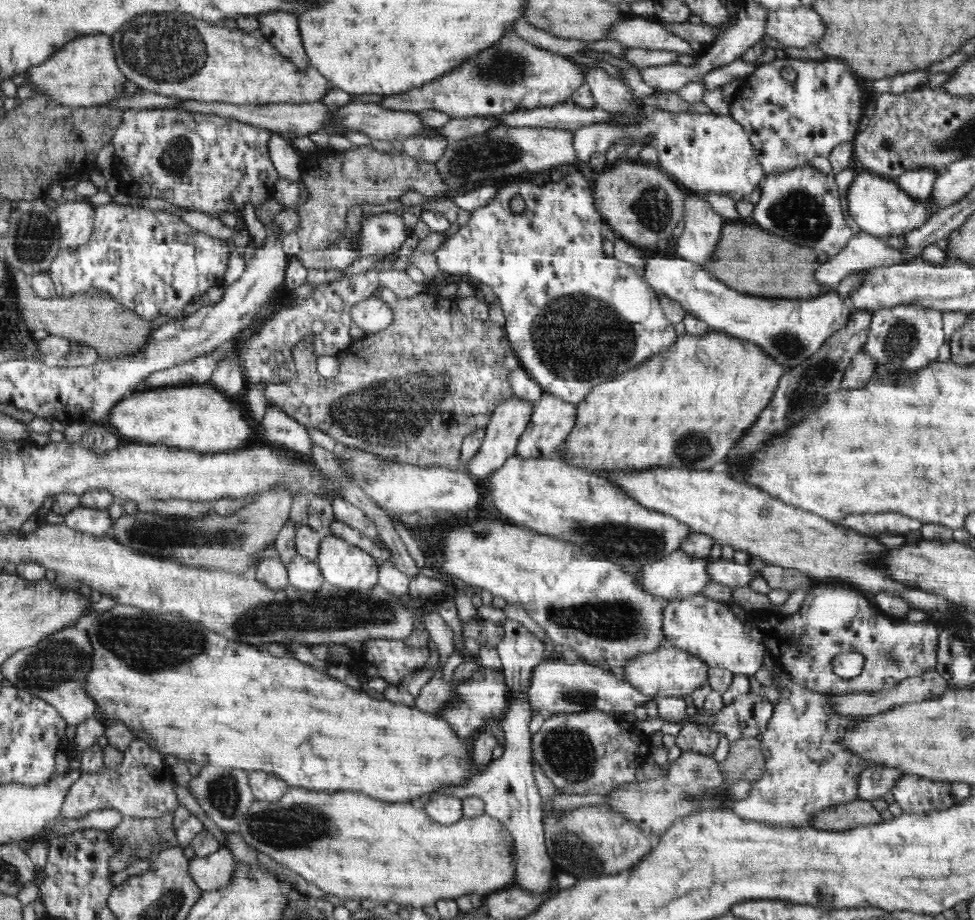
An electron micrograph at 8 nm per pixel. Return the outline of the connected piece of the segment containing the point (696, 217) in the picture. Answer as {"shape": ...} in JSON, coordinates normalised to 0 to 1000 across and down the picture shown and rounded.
{"shape":[[[718,212],[702,214],[702,250],[693,261],[693,279],[714,286],[726,285],[736,270],[744,238]]]}

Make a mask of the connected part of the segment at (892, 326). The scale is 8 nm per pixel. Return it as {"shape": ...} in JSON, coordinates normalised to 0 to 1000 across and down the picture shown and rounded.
{"shape":[[[946,332],[912,333],[895,339],[891,364],[885,380],[898,392],[896,409],[911,413],[921,408],[950,401],[962,389],[964,376],[972,372],[967,355],[967,339]]]}

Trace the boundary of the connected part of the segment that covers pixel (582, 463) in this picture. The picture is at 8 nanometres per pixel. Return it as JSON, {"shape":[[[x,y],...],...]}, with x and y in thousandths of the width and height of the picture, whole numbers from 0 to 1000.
{"shape":[[[728,359],[723,364],[701,364],[694,365],[692,374],[683,384],[675,384],[659,396],[635,407],[634,410],[609,420],[601,433],[591,439],[591,461],[589,461],[583,476],[574,484],[574,490],[569,496],[572,500],[578,501],[581,505],[587,505],[607,513],[631,514],[652,514],[658,510],[680,509],[685,507],[694,510],[724,511],[739,508],[741,502],[746,498],[751,485],[759,478],[763,470],[775,459],[784,441],[792,435],[794,424],[799,420],[800,409],[804,407],[805,400],[796,391],[789,388],[782,379],[769,371],[761,371],[755,366],[747,365],[747,362]]]}

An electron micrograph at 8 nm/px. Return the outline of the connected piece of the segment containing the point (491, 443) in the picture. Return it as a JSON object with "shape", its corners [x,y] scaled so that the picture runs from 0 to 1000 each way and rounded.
{"shape":[[[529,429],[524,430],[507,445],[503,459],[497,463],[497,473],[490,491],[486,493],[484,500],[480,500],[475,504],[484,520],[491,523],[497,522],[504,513],[511,511],[520,498],[529,492],[529,483],[533,473],[542,463],[546,446],[546,438],[537,436],[533,432],[529,432]]]}

